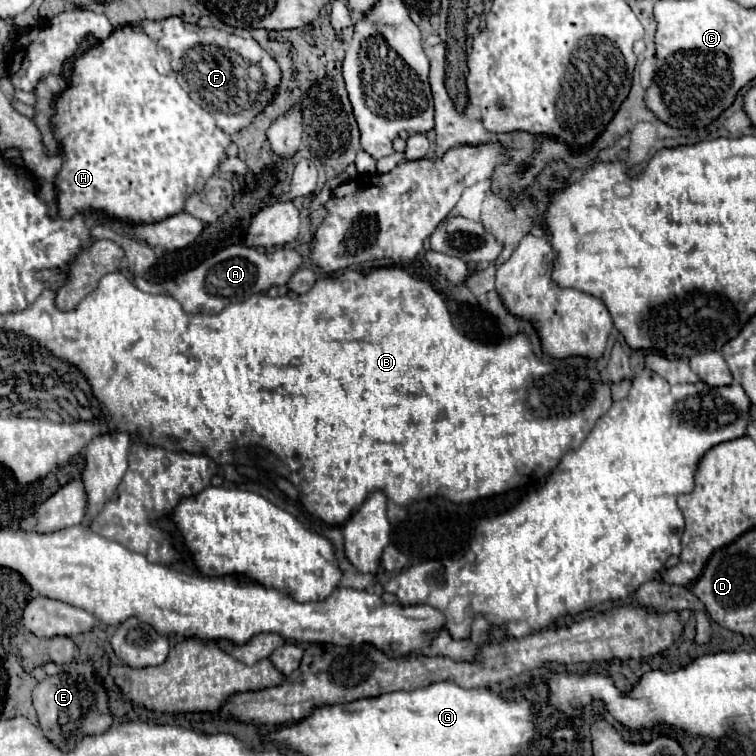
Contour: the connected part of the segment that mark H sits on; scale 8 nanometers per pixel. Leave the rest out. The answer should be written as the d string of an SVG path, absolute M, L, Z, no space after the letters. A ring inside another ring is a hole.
M124 26L116 32L112 32L106 40L102 40L98 46L94 46L92 50L88 50L86 54L76 58L74 64L74 72L72 72L72 82L68 86L68 90L64 90L58 98L56 98L56 114L54 114L54 130L56 130L56 138L62 142L62 152L64 152L64 166L60 170L60 174L56 176L56 192L58 192L58 212L62 218L70 218L76 212L82 212L86 208L94 208L100 210L112 218L120 218L120 220L128 220L132 224L138 222L158 222L166 216L178 214L184 208L184 202L192 196L202 192L206 178L210 178L212 174L218 172L218 164L226 158L224 148L230 144L230 136L224 134L216 124L214 118L202 110L196 102L190 100L190 96L180 88L180 84L176 82L172 70L170 70L170 56L168 52L158 52L158 48L152 44L152 40L138 28L132 26ZM158 60L164 62L164 74L158 70Z

